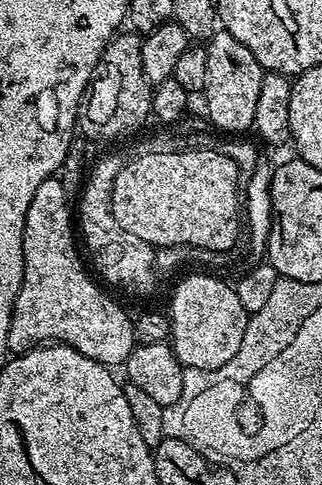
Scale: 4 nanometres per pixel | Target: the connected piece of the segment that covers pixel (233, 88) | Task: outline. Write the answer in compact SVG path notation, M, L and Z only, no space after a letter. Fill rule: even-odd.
M218 30L204 45L207 54L207 82L203 99L209 111L209 120L221 134L245 134L253 127L255 106L259 103L259 86L263 83L265 72L261 64L231 33Z

